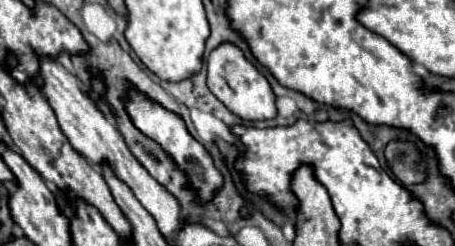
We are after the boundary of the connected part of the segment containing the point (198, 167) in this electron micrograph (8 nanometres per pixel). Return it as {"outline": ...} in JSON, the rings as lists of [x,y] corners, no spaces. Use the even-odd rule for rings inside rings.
{"outline":[[[136,91],[130,93],[128,113],[130,113],[134,125],[136,125],[142,133],[146,133],[148,137],[152,137],[156,143],[160,143],[160,145],[174,157],[174,161],[178,163],[178,167],[182,167],[182,169],[188,173],[192,185],[200,189],[200,201],[210,201],[212,191],[222,185],[222,175],[220,175],[218,169],[214,167],[212,157],[206,153],[206,149],[188,133],[184,121],[182,121],[178,115],[162,109],[160,105],[154,105],[152,101],[148,101],[144,95],[140,95],[140,93],[136,93]]]}

